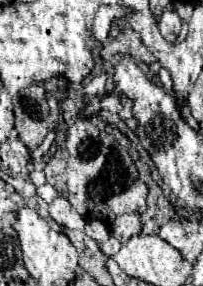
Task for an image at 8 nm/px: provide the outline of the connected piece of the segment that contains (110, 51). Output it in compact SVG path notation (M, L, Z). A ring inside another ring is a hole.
M128 27L119 33L112 42L107 43L100 51L100 56L109 60L110 56L123 53L131 54L135 60L145 62L145 64L153 64L157 62L157 58L143 46L143 43L136 32Z

